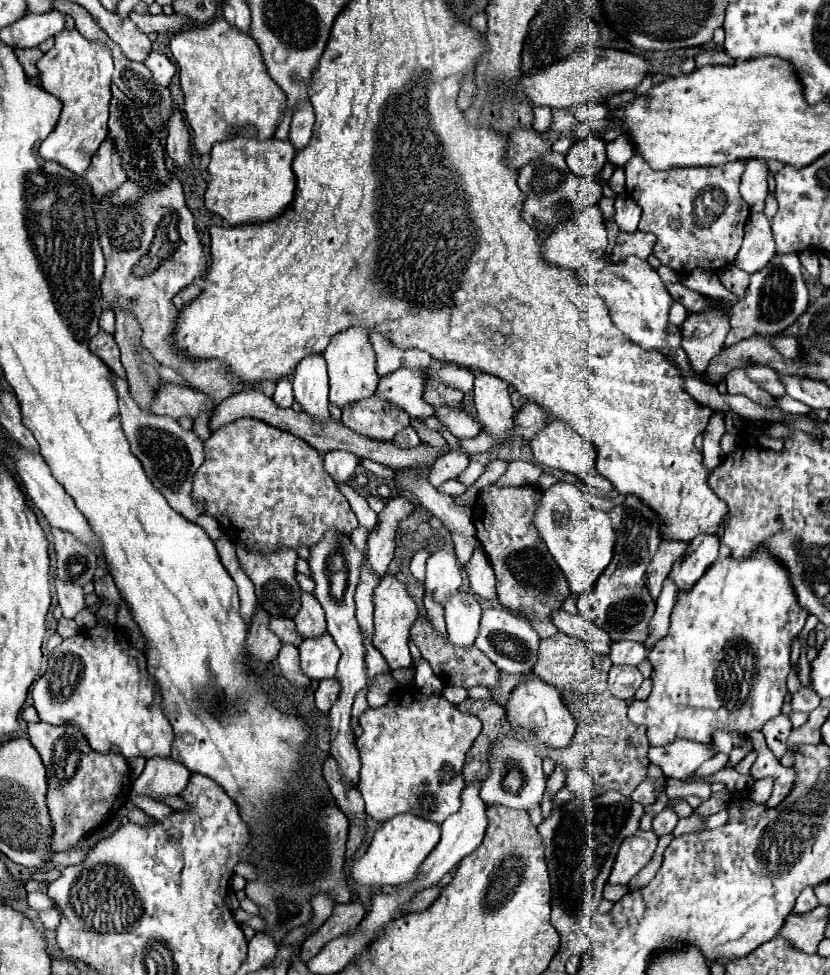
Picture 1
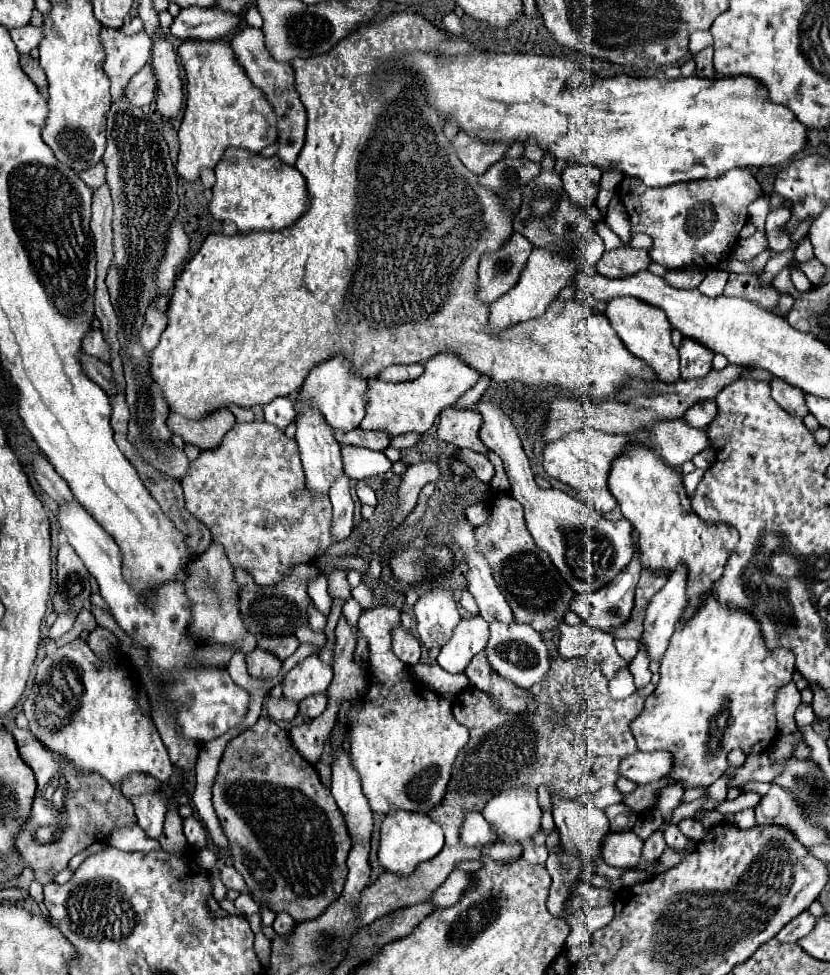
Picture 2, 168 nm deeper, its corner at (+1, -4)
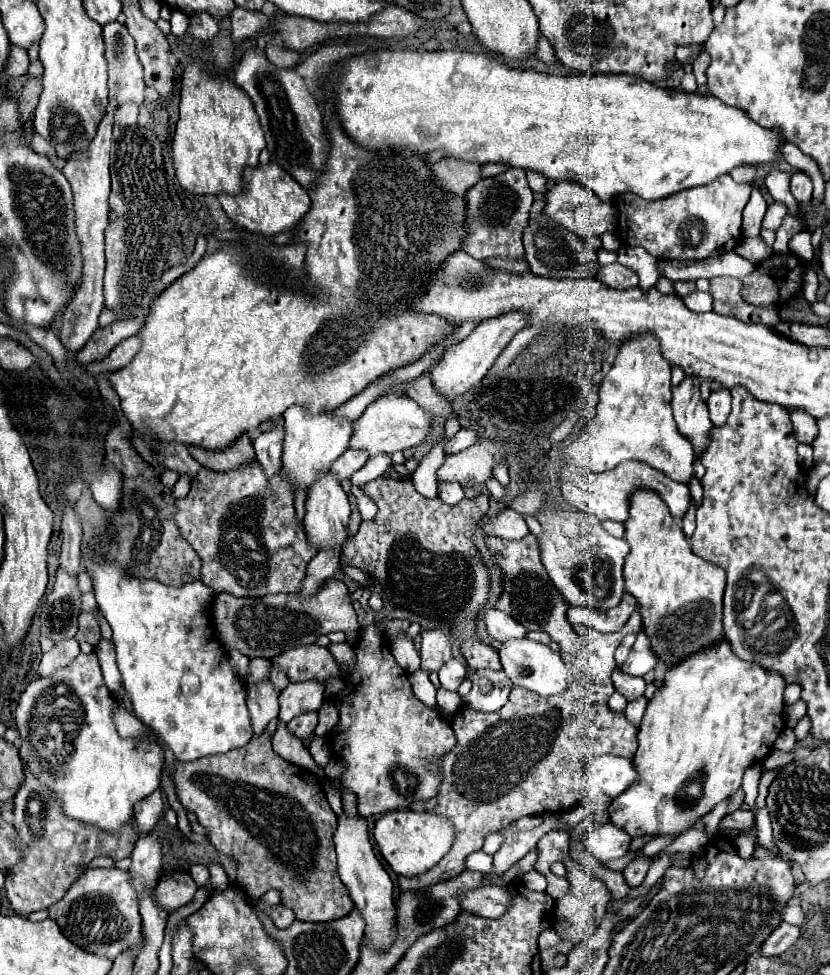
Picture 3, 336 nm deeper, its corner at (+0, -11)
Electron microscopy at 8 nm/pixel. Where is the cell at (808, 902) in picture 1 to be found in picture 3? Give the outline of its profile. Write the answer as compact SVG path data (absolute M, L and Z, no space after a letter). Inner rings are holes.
M780 922L772 932L770 936L762 942L760 946L760 954L762 956L780 956L782 952L786 952L794 942L798 940L798 926L790 926L786 922Z

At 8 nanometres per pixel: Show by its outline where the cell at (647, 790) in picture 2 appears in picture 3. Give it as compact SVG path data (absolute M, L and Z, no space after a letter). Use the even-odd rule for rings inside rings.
M724 640L712 644L712 648L708 646L696 652L676 666L670 666L664 686L648 702L644 720L638 728L638 750L632 764L636 764L640 780L636 780L628 792L612 798L608 808L610 822L628 832L632 838L680 836L690 830L698 818L708 814L718 802L726 800L740 788L742 774L748 766L762 762L772 752L774 740L784 730L784 688L786 684L776 672L766 672L758 664L742 662ZM692 782L700 782L702 796L692 798L686 792Z

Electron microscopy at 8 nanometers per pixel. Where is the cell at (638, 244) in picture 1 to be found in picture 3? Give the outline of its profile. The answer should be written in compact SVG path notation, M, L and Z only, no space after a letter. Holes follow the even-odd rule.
M618 262L602 268L598 272L598 280L610 288L620 288L620 290L628 290L638 284L638 276L626 266L620 266Z

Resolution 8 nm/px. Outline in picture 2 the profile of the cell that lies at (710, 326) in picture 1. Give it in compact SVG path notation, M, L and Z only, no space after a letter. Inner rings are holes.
M687 337L681 341L679 355L681 355L681 379L695 379L707 375L711 371L711 361L715 357L711 349Z

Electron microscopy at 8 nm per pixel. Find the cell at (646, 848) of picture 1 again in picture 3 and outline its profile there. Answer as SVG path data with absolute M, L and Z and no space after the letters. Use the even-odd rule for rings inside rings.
M606 822L602 826L586 830L582 836L582 843L596 860L608 862L622 858L628 852L630 836L624 830L616 828L612 822Z

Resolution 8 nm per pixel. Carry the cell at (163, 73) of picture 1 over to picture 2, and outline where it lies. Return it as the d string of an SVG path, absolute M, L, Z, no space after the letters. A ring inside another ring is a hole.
M147 63L139 73L135 73L135 77L131 77L125 97L133 105L143 107L155 99L155 91L157 91L157 79L155 79L155 73L151 69L151 63Z

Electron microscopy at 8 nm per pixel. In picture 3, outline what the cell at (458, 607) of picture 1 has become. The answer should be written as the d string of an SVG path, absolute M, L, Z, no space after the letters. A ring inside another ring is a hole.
M450 660L448 664L444 664L440 670L438 670L438 678L440 678L440 684L444 690L452 690L456 692L460 682L466 678L466 668L460 660Z

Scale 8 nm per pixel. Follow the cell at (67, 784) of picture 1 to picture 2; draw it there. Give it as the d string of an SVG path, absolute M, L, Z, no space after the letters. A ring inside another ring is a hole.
M15 727L13 737L17 741L21 757L27 761L27 765L35 771L37 777L33 809L15 845L23 861L35 871L35 879L45 885L53 881L53 875L67 867L73 855L77 855L95 841L105 841L113 829L133 825L137 823L137 819L133 813L133 805L121 793L121 785L111 785L109 781L103 781L99 773L91 773L91 777L79 777L71 761L59 757L59 753L43 749L43 745L35 741L35 735L31 735L29 729ZM37 827L53 829L53 837L41 843L37 839Z

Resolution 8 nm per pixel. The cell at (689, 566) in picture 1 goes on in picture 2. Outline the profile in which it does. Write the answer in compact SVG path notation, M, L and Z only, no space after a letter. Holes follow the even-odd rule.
M677 565L661 591L655 593L645 611L645 633L641 641L653 661L659 661L687 607L687 565Z

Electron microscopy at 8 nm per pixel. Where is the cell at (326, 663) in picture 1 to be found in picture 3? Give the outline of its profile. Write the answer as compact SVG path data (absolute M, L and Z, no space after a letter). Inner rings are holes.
M316 680L290 682L286 690L278 696L280 702L280 722L288 724L292 718L304 712L316 712L324 702L324 684Z

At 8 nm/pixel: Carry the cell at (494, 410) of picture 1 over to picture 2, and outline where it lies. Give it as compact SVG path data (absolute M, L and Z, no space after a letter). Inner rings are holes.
M481 401L479 413L483 417L479 439L489 451L495 451L503 459L507 477L511 481L511 495L517 497L525 509L529 533L533 535L535 543L549 553L551 561L559 569L561 577L569 583L569 587L575 593L593 593L615 579L619 569L623 569L623 565L627 565L633 555L631 523L627 519L609 521L601 513L595 513L591 505L567 495L561 489L537 487L513 421L491 401Z

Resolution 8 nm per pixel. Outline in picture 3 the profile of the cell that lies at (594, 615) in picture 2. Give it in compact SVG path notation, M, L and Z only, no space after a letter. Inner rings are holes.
M624 594L622 602L614 610L598 610L598 608L568 608L568 622L582 624L588 630L612 634L618 632L620 626L626 624L630 614L636 610L636 600L630 594Z

